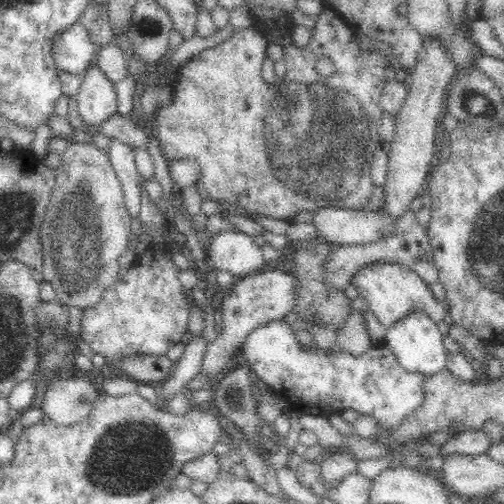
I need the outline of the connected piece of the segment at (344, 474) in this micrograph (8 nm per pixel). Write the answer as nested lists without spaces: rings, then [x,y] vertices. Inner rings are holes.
[[[330,449],[323,459],[321,459],[321,474],[324,487],[332,489],[340,485],[348,476],[357,472],[356,458],[351,458],[350,450],[340,451]]]

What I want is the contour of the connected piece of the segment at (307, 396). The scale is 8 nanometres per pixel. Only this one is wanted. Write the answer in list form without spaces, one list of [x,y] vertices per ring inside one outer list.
[[[278,319],[256,328],[244,340],[238,359],[252,369],[254,376],[263,379],[271,387],[274,395],[288,403],[288,411],[297,411],[300,415],[317,415],[328,419],[335,414],[352,410],[364,417],[376,420],[382,429],[396,431],[407,419],[413,418],[425,402],[424,382],[428,376],[418,371],[406,371],[388,343],[384,339],[371,342],[369,350],[360,356],[350,355],[344,350],[330,353],[322,348],[304,348],[296,339],[293,322]]]

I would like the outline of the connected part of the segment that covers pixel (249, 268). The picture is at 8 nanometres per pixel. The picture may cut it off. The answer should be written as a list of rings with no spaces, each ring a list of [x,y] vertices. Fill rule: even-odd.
[[[237,230],[222,231],[208,244],[208,258],[214,270],[226,270],[237,277],[268,267],[254,237]]]

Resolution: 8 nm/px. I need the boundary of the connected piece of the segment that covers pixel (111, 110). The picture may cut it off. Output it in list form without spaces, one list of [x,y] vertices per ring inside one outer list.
[[[92,64],[90,70],[82,76],[82,83],[78,93],[74,96],[78,107],[78,114],[86,125],[87,138],[97,134],[97,126],[107,118],[118,113],[118,98],[114,89],[114,82],[106,78],[104,72]]]

